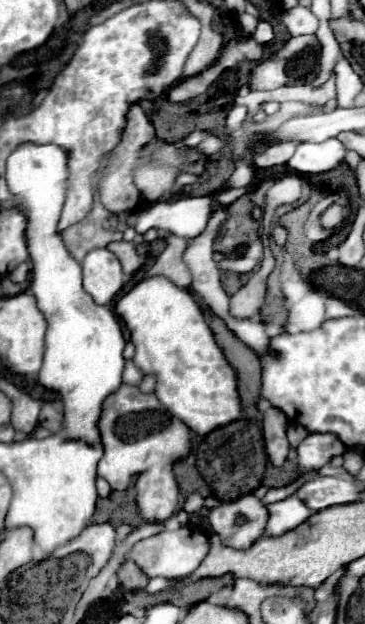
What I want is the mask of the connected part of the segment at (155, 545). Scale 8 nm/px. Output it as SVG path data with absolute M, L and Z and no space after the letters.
M181 527L177 531L163 531L161 535L153 535L149 539L141 539L133 545L129 551L129 559L133 559L141 571L145 571L147 577L167 577L167 579L177 579L177 577L187 577L191 575L207 557L209 553L209 539L205 533L201 533L195 527Z

